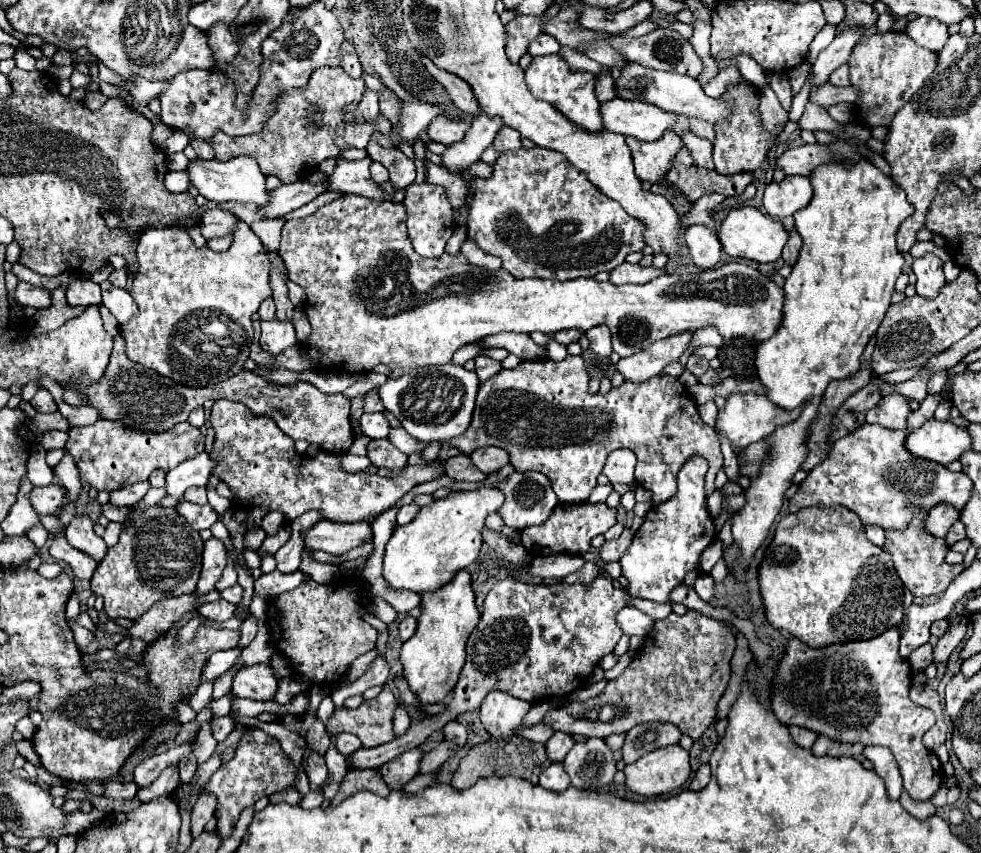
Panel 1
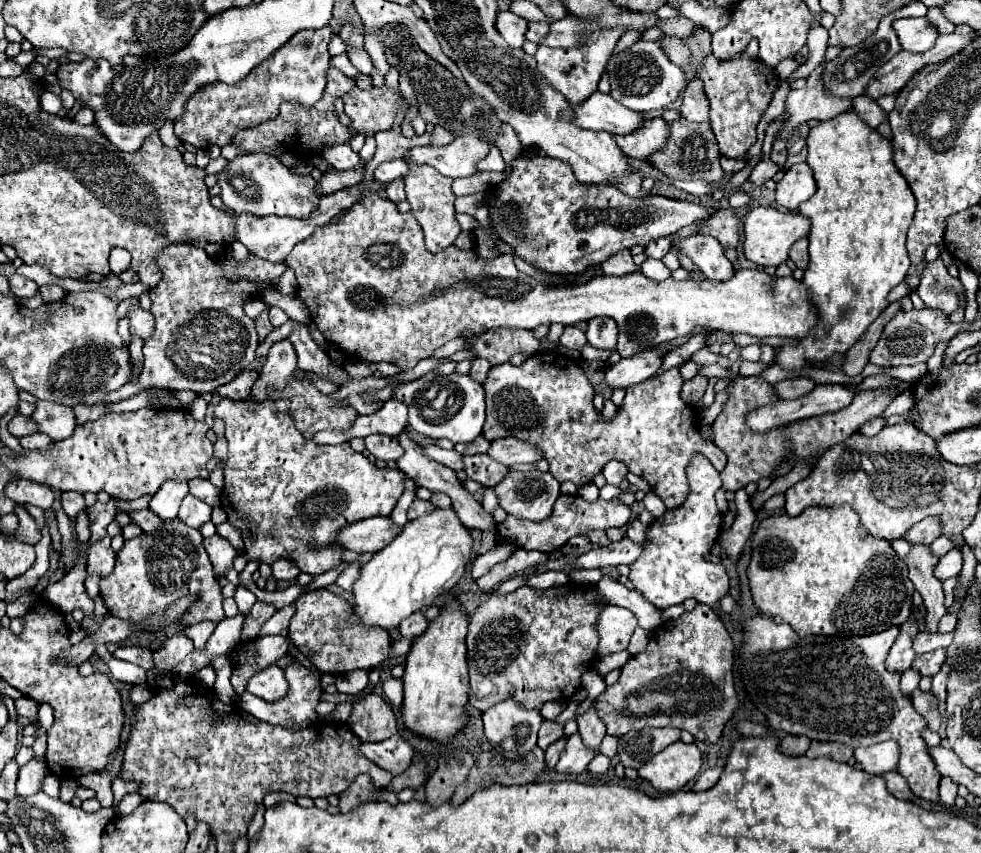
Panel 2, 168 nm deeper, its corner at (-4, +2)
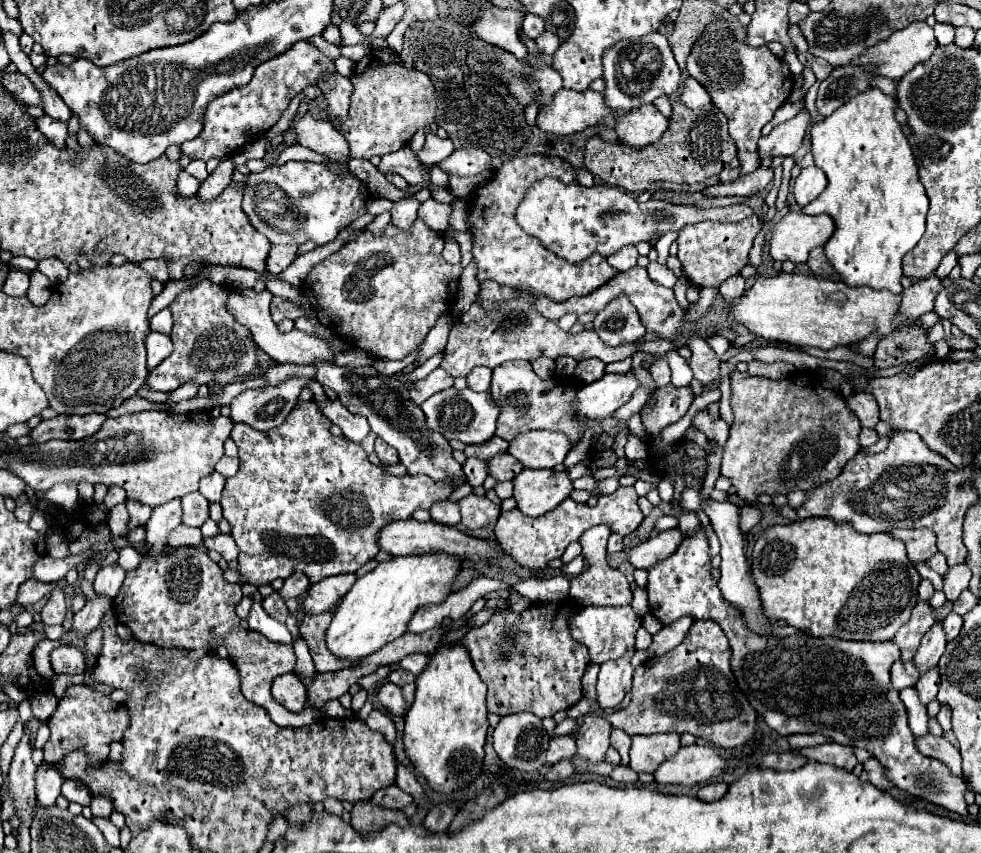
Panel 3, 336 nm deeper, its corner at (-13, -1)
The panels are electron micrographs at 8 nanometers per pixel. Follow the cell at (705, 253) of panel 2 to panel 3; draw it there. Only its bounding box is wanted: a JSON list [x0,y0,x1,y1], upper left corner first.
[720,275,746,301]

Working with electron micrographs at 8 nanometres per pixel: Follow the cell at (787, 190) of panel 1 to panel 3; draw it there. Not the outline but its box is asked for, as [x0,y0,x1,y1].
[792,167,826,207]

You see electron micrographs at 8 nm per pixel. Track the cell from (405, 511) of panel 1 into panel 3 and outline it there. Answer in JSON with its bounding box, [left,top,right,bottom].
[430,501,460,525]

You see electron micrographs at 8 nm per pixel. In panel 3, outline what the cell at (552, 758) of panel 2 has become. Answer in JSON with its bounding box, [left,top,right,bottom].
[546,759,574,781]

